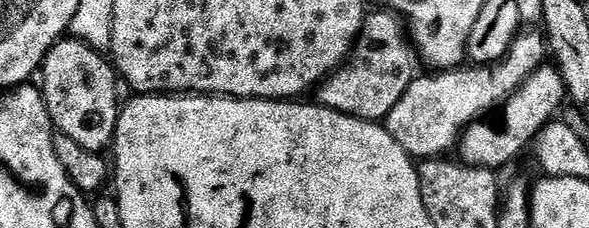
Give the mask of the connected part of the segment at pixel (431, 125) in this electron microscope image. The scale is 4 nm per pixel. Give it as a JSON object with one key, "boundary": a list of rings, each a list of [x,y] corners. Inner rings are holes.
{"boundary":[[[518,33],[513,47],[500,63],[490,68],[485,64],[469,64],[464,68],[434,73],[434,78],[418,76],[403,92],[403,100],[391,108],[383,123],[389,135],[414,160],[441,158],[458,145],[468,126],[496,111],[520,88],[540,66],[547,62],[546,35]]]}

